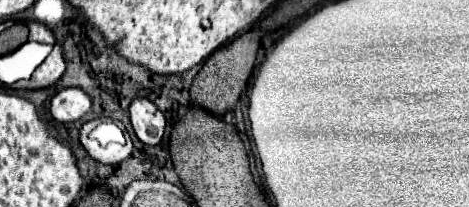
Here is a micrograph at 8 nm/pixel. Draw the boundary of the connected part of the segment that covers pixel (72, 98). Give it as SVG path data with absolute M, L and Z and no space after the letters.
M66 87L58 91L50 103L50 113L60 123L78 121L92 111L92 97L80 87Z

